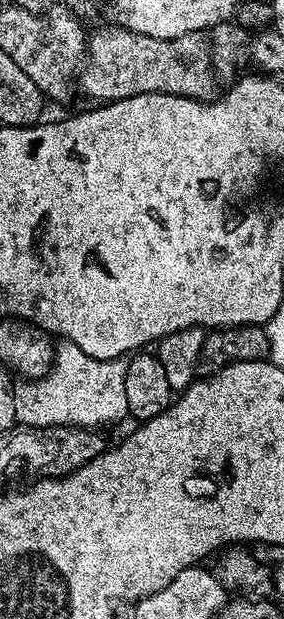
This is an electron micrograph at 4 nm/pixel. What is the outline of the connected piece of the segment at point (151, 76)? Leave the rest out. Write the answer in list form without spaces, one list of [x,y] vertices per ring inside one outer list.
[[[109,26],[110,28],[98,28],[89,33],[88,43],[86,45],[86,55],[84,57],[84,65],[86,69],[80,72],[80,88],[87,92],[94,99],[94,102],[109,102],[111,100],[123,100],[124,98],[132,98],[140,94],[172,94],[173,96],[183,96],[184,98],[192,98],[193,100],[209,100],[215,95],[214,82],[216,75],[210,64],[210,42],[203,33],[189,32],[188,34],[180,34],[180,38],[148,38],[148,34],[136,34],[127,28],[117,26]]]

